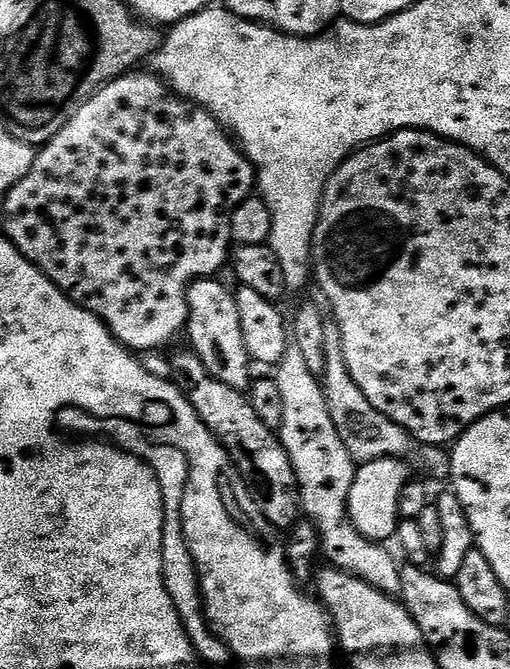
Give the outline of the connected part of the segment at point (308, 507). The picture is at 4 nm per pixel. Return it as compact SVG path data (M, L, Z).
M291 334L287 338L286 354L275 367L274 379L282 394L282 426L278 429L278 435L290 455L295 477L298 478L301 509L318 530L321 555L326 555L333 567L362 578L375 589L388 595L399 595L399 562L385 549L385 545L366 539L349 518L349 494L358 465L335 429L325 400L323 383L313 375L303 359L299 343Z

